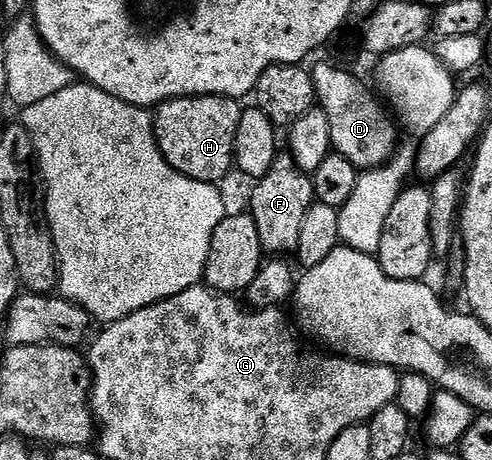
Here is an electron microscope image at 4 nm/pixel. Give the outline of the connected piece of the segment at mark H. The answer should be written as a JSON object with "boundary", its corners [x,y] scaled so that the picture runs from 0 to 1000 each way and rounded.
{"boundary":[[[411,204],[398,213],[346,213],[341,222],[327,222],[311,239],[315,302],[323,328],[360,374],[402,396],[451,398],[451,387],[478,361],[478,298],[488,246],[490,230],[480,215],[451,213],[439,204]]]}

